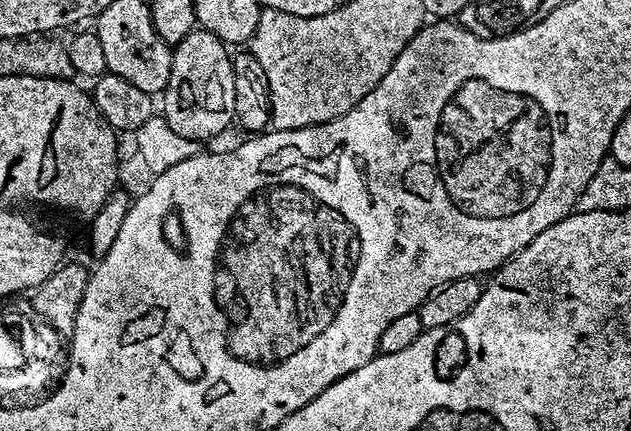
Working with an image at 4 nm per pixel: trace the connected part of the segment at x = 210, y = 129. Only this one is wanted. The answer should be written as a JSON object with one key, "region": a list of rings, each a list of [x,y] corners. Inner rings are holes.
{"region":[[[202,30],[191,32],[174,45],[169,82],[161,93],[161,115],[181,138],[206,142],[232,127],[235,119],[232,59],[228,45]]]}

